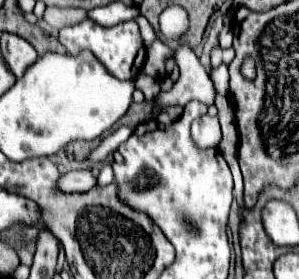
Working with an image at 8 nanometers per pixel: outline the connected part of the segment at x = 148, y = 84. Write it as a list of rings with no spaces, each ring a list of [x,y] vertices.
[[[139,73],[137,77],[135,77],[135,87],[139,89],[139,91],[143,91],[143,95],[145,95],[145,101],[151,101],[151,99],[155,99],[155,95],[159,93],[159,83],[153,79],[153,77],[145,77],[143,73]]]

